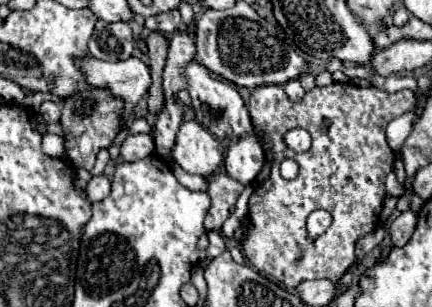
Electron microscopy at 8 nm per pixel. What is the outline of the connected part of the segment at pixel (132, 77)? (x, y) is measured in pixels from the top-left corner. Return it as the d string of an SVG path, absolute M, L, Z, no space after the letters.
M89 56L89 58L79 58L77 64L91 82L91 86L107 88L115 96L123 98L125 102L123 122L125 118L131 118L133 108L143 96L147 96L151 88L149 66L133 56L121 62L99 62L97 58Z

